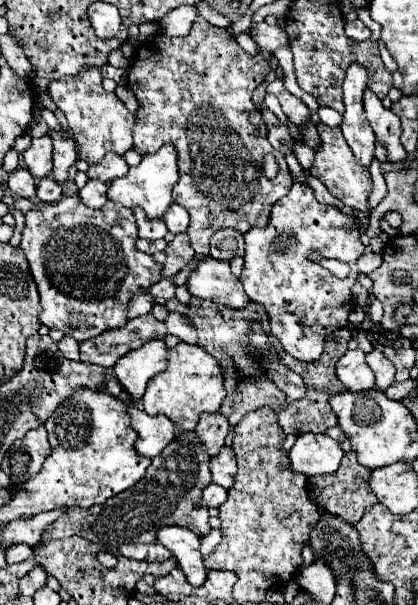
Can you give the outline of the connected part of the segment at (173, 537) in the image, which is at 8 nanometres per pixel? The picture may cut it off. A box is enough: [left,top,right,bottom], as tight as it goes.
[158,527,206,585]

